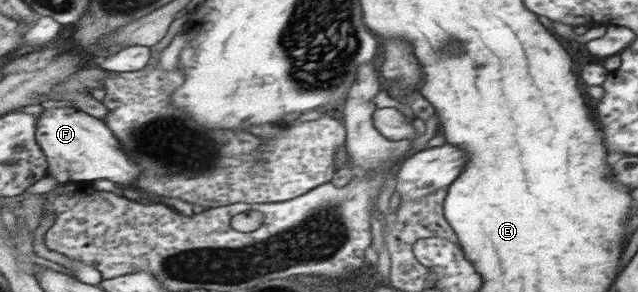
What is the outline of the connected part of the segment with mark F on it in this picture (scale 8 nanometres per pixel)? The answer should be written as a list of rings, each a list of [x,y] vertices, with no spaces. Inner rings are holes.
[[[77,107],[44,109],[39,114],[37,140],[48,160],[49,176],[58,184],[72,180],[88,181],[108,178],[118,186],[132,184],[140,176],[140,167],[126,154],[120,138],[101,118]]]

